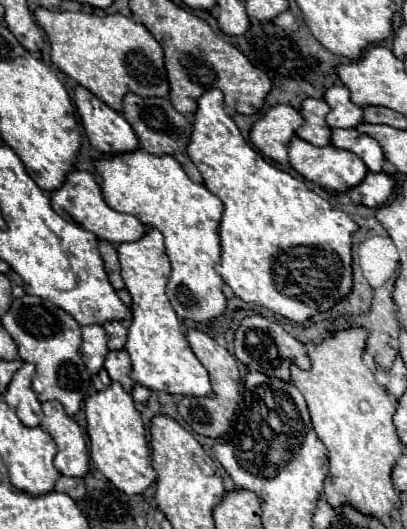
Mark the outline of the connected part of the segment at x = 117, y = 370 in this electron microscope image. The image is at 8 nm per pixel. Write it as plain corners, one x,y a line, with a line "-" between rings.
125,349
109,351
107,357
105,357
105,369
107,369
111,381
119,381
127,393
131,391
131,387
133,387
133,381
129,379
131,359
129,359
129,355
127,355

